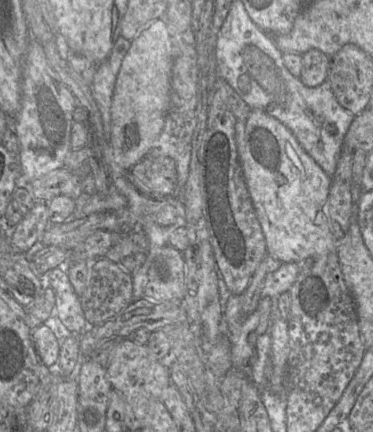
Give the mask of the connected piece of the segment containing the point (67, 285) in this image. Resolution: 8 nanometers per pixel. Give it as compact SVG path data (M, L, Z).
M58 266L47 271L50 287L55 292L55 313L72 333L89 331L94 326L85 318L80 296L69 280L68 274Z

